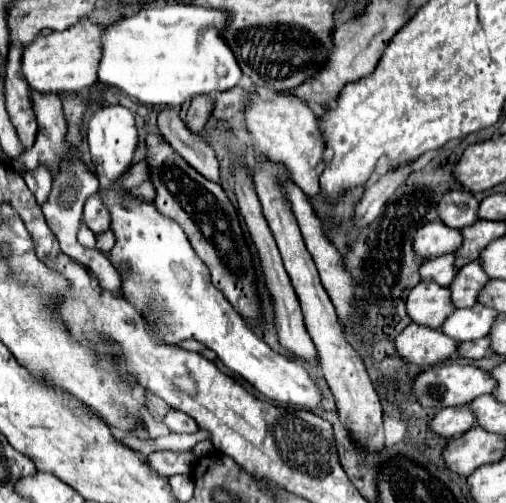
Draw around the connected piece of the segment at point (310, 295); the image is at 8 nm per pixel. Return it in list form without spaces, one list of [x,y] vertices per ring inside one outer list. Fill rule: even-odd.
[[[270,162],[268,168],[260,168],[260,172],[254,172],[254,186],[256,186],[256,194],[262,202],[264,218],[274,234],[280,254],[282,254],[284,268],[292,280],[296,296],[300,300],[306,330],[318,350],[320,370],[322,370],[322,374],[336,398],[340,420],[350,430],[352,438],[366,450],[382,450],[384,448],[384,428],[382,428],[382,404],[380,404],[378,392],[374,390],[374,384],[366,372],[364,360],[352,348],[352,344],[344,338],[344,330],[336,318],[334,304],[330,302],[330,298],[320,282],[314,260],[310,258],[310,254],[302,242],[296,218],[292,216],[288,202],[284,200],[284,192],[280,192],[280,188],[276,188],[276,182],[272,180],[272,172],[280,172],[280,176],[286,176],[286,180],[288,180],[288,174],[284,172],[284,168],[280,168],[280,164],[276,164],[276,162]]]

